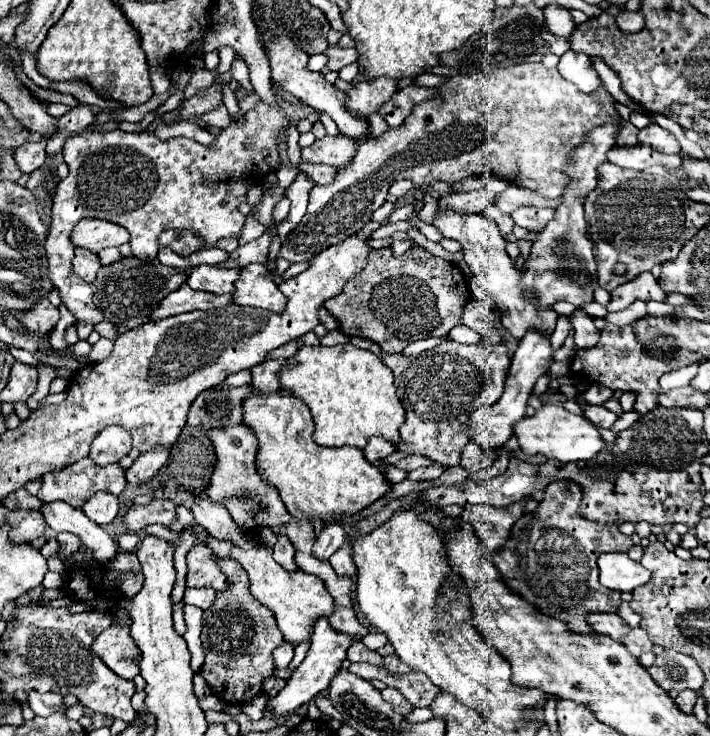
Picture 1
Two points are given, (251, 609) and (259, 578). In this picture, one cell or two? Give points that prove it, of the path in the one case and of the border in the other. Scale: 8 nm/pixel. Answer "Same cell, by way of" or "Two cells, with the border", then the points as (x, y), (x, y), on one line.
Two cells, with the border (231, 558), (237, 560), (247, 572), (252, 596), (260, 604), (268, 608), (269, 611), (272, 611), (285, 643)

